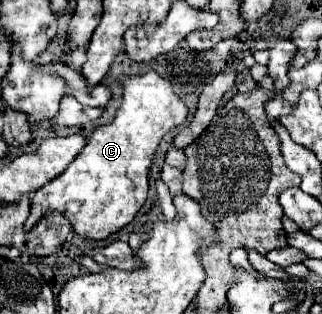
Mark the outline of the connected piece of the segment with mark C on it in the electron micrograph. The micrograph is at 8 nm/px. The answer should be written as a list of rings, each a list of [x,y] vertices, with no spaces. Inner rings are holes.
[[[157,72],[123,78],[123,102],[111,124],[97,128],[87,140],[83,152],[69,168],[37,190],[31,202],[31,216],[25,232],[33,228],[47,212],[61,212],[73,232],[85,240],[105,240],[109,234],[127,226],[143,208],[149,192],[149,170],[161,138],[185,124],[187,106],[173,94],[171,84]]]

